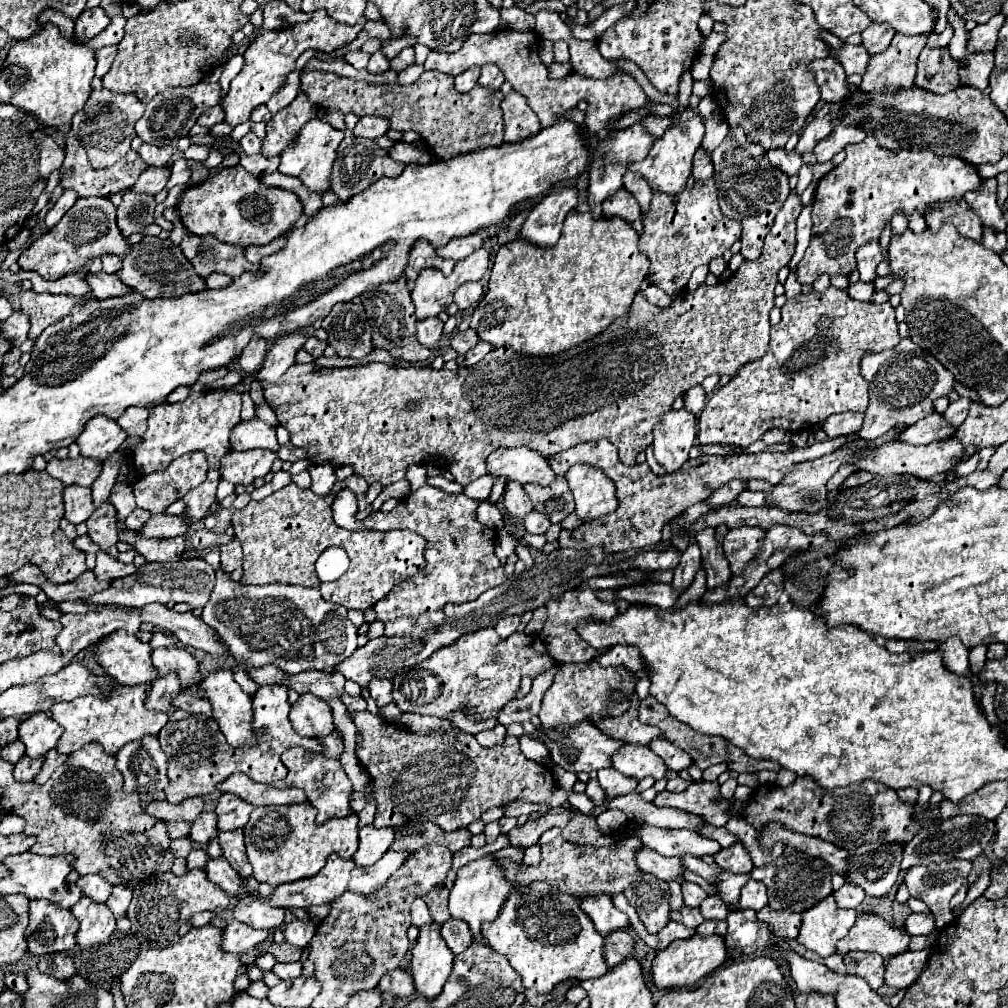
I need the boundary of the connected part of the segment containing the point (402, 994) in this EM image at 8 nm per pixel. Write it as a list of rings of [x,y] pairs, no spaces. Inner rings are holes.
[[[396,968],[396,970],[390,970],[386,972],[386,976],[382,976],[378,988],[384,992],[384,994],[390,994],[390,996],[396,996],[396,998],[412,998],[416,994],[414,990],[414,980],[410,976],[410,972],[406,968]]]

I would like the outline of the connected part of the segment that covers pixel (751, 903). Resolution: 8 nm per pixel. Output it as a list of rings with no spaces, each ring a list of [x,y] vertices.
[[[748,880],[742,886],[740,892],[740,908],[752,908],[752,910],[760,910],[768,904],[768,896],[766,896],[766,886],[758,880]]]

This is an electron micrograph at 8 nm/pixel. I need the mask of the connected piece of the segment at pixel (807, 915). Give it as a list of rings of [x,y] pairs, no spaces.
[[[830,894],[820,904],[814,904],[814,908],[802,912],[802,926],[796,940],[820,956],[830,956],[836,942],[848,934],[856,918],[856,910],[840,908]]]

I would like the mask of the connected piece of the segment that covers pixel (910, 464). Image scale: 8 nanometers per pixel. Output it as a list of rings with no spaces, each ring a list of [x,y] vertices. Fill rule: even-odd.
[[[948,438],[948,440],[940,440],[940,442],[930,442],[926,446],[914,446],[914,444],[906,444],[906,442],[904,444],[902,442],[898,442],[898,444],[884,444],[884,446],[876,448],[876,450],[872,450],[872,452],[868,452],[864,456],[864,460],[854,460],[854,464],[842,466],[840,468],[840,477],[830,479],[827,483],[827,488],[829,493],[836,490],[852,474],[854,466],[858,466],[862,470],[868,470],[868,472],[872,472],[876,476],[886,476],[886,474],[914,474],[914,476],[926,480],[926,478],[932,478],[934,474],[942,474],[942,472],[952,470],[958,462],[968,460],[972,454],[976,454],[976,446],[972,444],[972,446],[966,448],[956,438]]]

